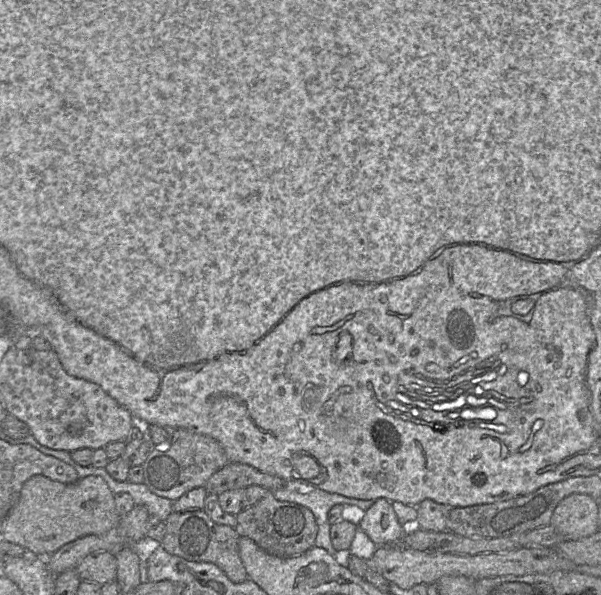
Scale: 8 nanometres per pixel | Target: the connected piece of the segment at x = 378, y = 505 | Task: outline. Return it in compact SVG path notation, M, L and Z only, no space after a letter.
M384 498L374 500L360 519L358 527L377 546L393 544L404 536L391 502Z

